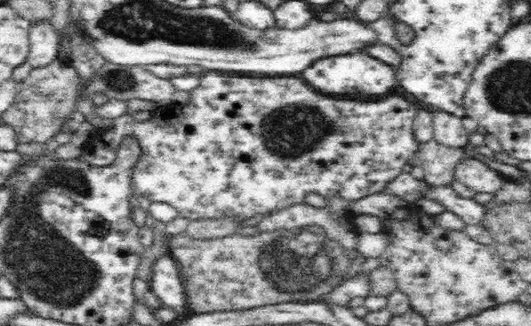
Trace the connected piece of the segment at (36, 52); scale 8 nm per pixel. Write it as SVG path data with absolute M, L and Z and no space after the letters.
M51 19L31 23L28 40L30 50L26 61L31 67L47 65L57 58L57 31Z

